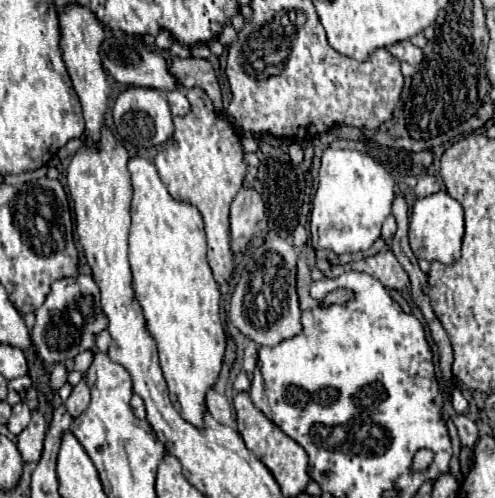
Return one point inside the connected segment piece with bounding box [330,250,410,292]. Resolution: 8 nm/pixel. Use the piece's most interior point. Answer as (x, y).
(384, 266)

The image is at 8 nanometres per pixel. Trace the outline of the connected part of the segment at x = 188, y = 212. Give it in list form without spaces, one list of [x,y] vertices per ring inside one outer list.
[[[134,156],[128,162],[128,170],[134,190],[128,238],[134,296],[142,308],[146,330],[156,340],[160,368],[176,412],[202,430],[206,392],[220,376],[226,348],[226,332],[220,318],[220,292],[206,260],[202,216],[196,206],[178,202],[168,194],[150,160]]]

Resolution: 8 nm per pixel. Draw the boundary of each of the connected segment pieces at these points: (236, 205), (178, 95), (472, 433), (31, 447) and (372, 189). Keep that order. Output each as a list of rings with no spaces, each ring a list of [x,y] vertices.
[[[242,188],[230,208],[230,230],[232,230],[232,250],[240,252],[248,240],[254,236],[260,218],[264,216],[262,196],[254,188]]]
[[[172,90],[172,92],[168,92],[168,104],[170,104],[172,116],[184,116],[184,114],[190,112],[190,102],[184,96],[184,90]]]
[[[462,414],[454,418],[454,424],[458,428],[462,446],[474,446],[476,440],[478,440],[478,428],[476,428],[476,424],[472,420],[468,420],[466,416],[462,416]]]
[[[34,410],[30,424],[16,436],[16,446],[18,446],[24,462],[38,462],[40,460],[44,434],[46,434],[44,416],[38,410]]]
[[[328,148],[320,164],[320,184],[314,196],[310,232],[316,250],[332,250],[334,254],[352,254],[368,250],[380,236],[382,224],[390,214],[394,200],[394,178],[388,170],[358,150]]]

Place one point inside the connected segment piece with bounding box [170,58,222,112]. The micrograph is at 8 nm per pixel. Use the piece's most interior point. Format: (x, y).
(191, 73)

